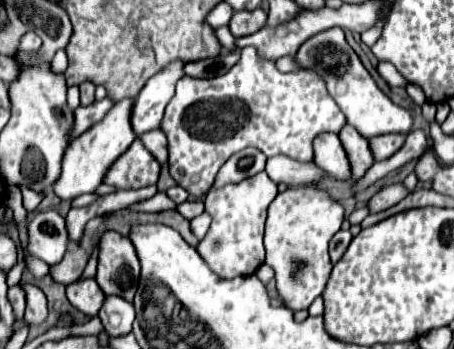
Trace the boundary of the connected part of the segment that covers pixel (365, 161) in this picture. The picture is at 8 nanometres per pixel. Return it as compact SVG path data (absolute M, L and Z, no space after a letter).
M344 126L338 134L340 142L342 142L342 148L348 156L348 162L350 162L350 172L352 172L352 180L358 180L362 178L364 170L368 170L372 164L374 164L374 156L370 154L370 148L368 148L368 140L362 138L352 126Z

